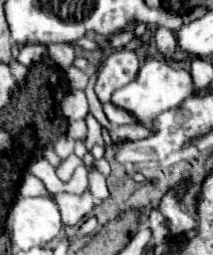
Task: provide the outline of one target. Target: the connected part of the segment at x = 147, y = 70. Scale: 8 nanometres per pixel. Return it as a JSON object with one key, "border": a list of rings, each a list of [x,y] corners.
{"border":[[[147,59],[141,65],[141,69],[139,69],[137,79],[131,81],[129,85],[117,89],[111,95],[111,103],[117,105],[117,107],[121,107],[121,109],[131,111],[143,125],[149,125],[155,119],[157,113],[163,113],[163,111],[179,105],[187,97],[191,97],[193,89],[195,87],[193,87],[189,71],[185,71],[185,69],[173,69],[163,59]]]}

